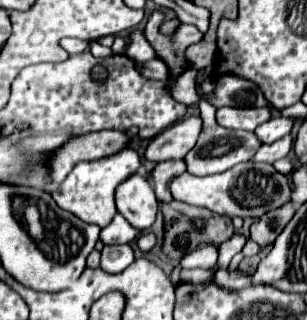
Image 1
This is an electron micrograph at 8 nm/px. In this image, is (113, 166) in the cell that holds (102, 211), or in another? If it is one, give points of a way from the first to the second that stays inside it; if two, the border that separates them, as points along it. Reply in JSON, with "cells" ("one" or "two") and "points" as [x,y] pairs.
{"cells":"one","points":[[108,189]]}

